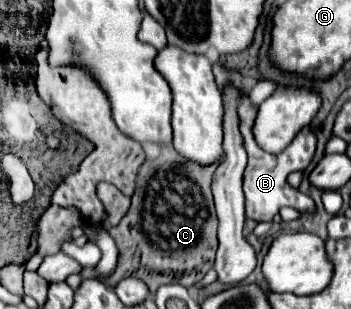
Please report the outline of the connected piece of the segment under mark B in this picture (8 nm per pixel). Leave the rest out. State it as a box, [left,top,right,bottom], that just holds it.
[238,90,316,222]

